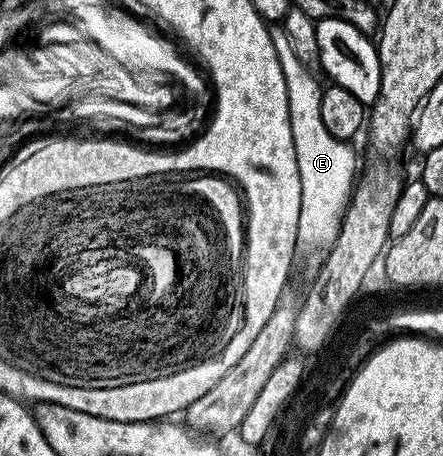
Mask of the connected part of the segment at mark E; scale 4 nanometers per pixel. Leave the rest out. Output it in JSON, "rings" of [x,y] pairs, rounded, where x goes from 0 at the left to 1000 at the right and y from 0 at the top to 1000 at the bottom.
{"rings":[[[634,59],[609,61],[612,94],[621,94],[621,121],[630,121],[630,147],[639,147],[639,182],[648,182],[648,243],[657,261],[657,305],[666,305],[666,340],[675,357],[679,395],[679,461],[670,535],[698,546],[740,548],[765,515],[770,480],[788,456],[801,399],[810,388],[806,336],[786,309],[756,305],[738,279],[729,279],[729,252],[720,252],[720,217],[729,193],[716,180],[709,154],[688,145],[666,121],[664,105]]]}

